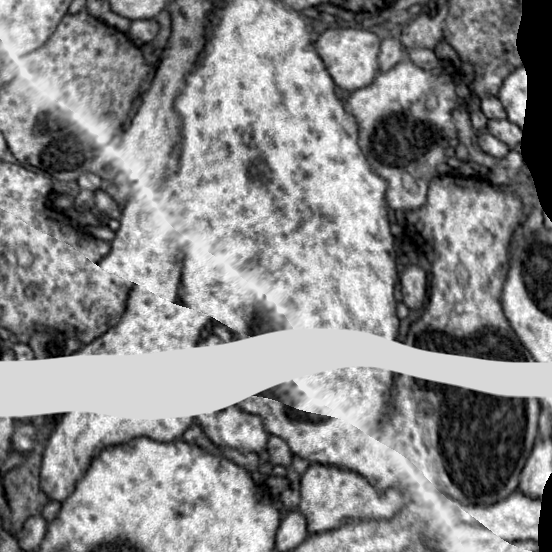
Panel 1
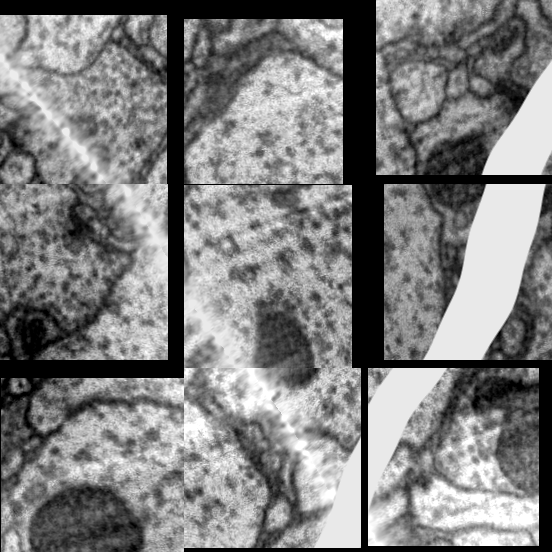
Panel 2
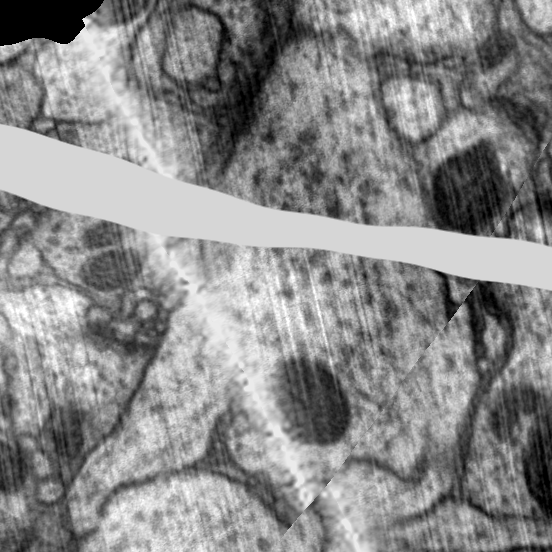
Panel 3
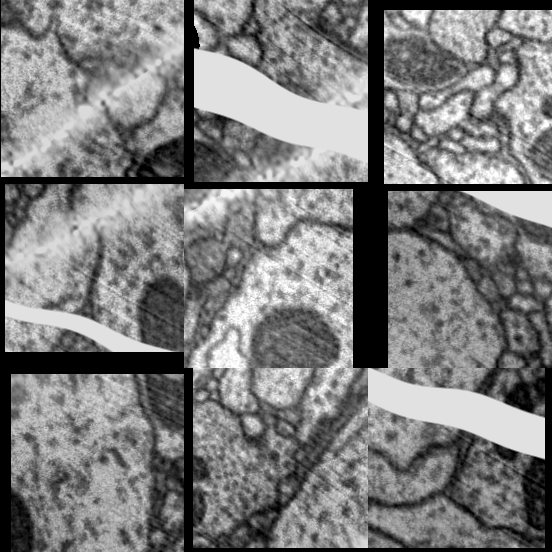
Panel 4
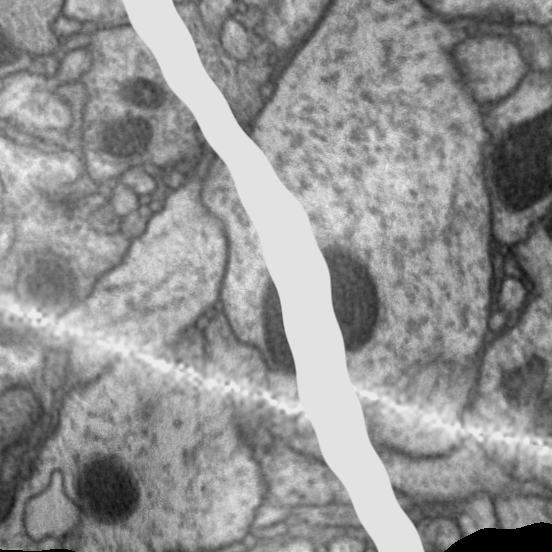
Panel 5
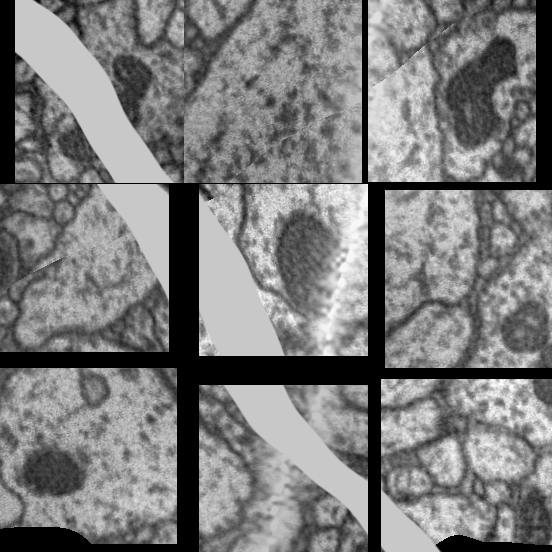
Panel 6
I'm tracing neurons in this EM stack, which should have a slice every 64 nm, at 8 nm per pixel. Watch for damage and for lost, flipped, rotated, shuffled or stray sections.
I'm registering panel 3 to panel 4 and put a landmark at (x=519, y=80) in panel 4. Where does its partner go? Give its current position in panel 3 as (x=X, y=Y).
(x=61, y=222)

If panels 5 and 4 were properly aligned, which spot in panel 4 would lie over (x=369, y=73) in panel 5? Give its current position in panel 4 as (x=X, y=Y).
(x=15, y=107)

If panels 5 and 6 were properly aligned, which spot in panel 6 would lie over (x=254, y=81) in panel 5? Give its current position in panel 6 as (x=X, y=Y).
(x=184, y=67)

